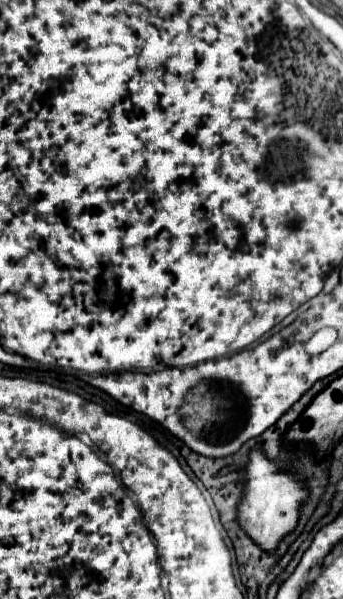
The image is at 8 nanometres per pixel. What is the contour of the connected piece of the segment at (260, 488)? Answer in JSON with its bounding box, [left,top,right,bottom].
[239,451,307,551]

